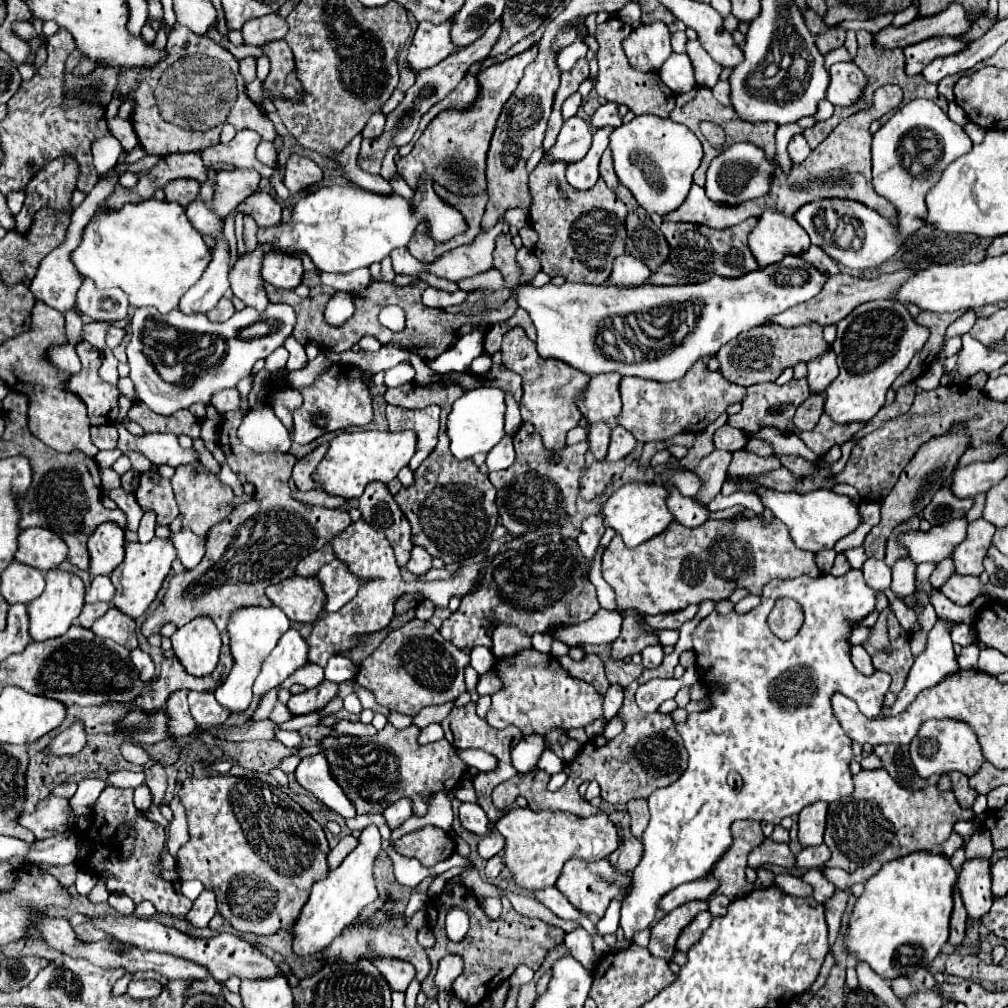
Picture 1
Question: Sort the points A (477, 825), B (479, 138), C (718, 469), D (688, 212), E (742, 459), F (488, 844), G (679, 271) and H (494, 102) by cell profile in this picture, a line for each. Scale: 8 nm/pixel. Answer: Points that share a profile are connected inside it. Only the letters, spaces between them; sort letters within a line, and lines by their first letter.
A
B H
C
D
E
F
G

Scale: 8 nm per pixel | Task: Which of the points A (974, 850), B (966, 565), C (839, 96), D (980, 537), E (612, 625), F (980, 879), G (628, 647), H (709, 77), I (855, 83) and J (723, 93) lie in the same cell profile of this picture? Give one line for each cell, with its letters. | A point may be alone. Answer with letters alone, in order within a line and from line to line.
A
B D
C I
E
F
G
H
J

